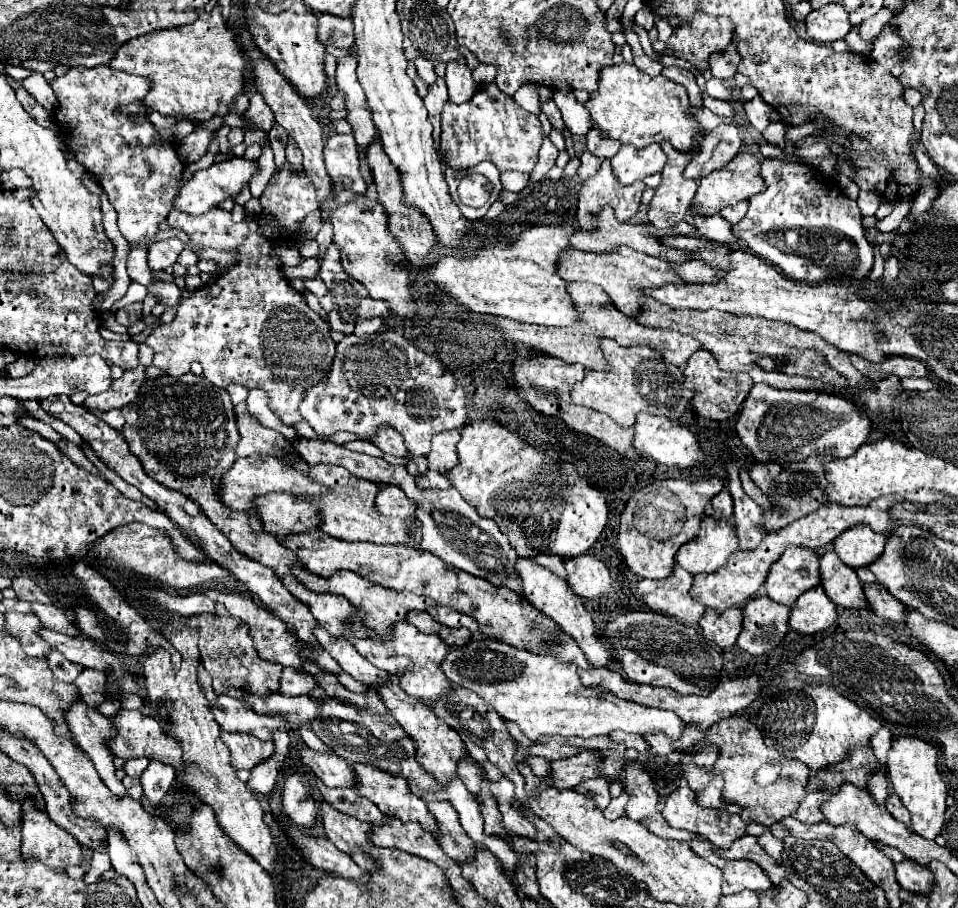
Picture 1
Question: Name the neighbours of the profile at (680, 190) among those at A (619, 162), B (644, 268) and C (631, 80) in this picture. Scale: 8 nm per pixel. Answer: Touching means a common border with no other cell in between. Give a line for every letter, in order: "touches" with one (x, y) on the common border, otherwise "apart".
A: touches (666, 155)
B: apart
C: touches (675, 147)

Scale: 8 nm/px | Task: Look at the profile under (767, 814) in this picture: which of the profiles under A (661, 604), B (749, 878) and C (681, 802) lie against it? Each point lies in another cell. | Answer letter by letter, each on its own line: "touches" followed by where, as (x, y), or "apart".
A: apart
B: apart
C: touches (690, 788)

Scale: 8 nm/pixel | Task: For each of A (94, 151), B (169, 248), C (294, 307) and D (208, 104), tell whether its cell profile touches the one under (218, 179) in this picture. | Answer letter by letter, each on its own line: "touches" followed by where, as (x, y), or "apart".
A: touches (177, 195)
B: apart
C: touches (195, 214)
D: apart

